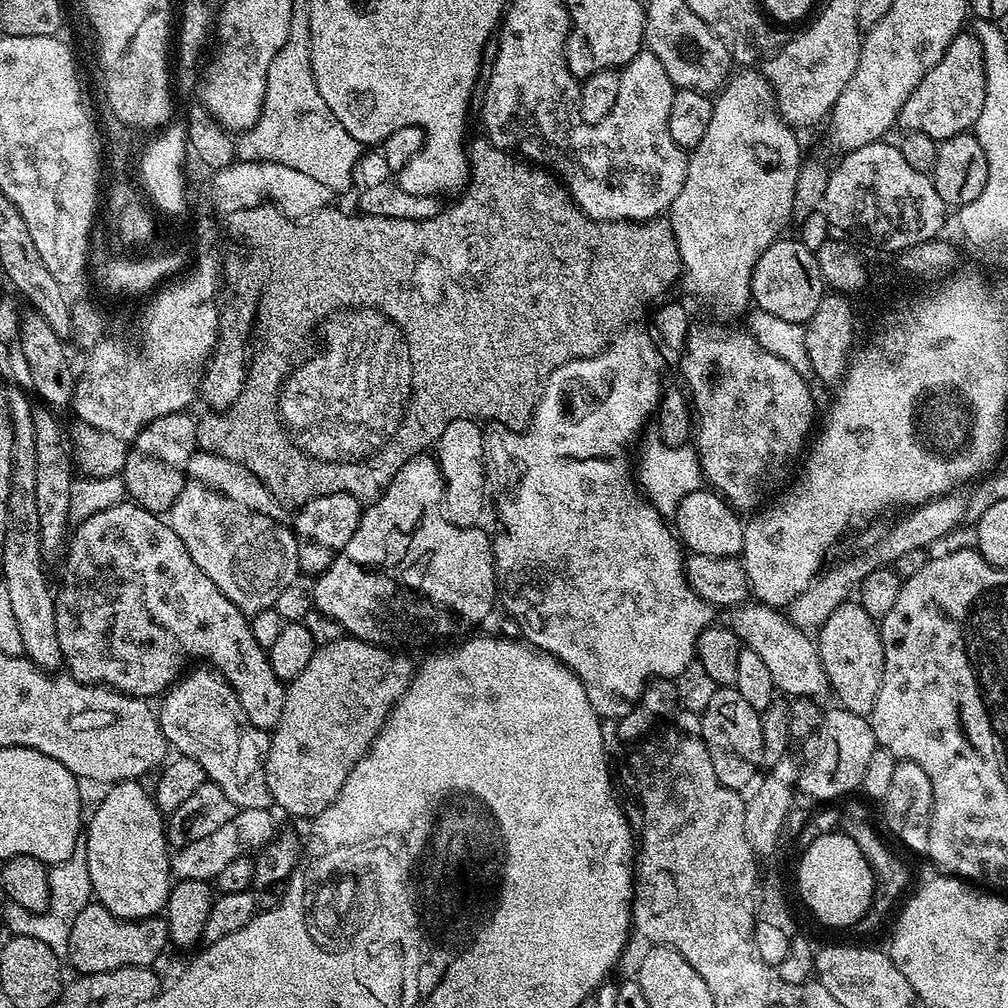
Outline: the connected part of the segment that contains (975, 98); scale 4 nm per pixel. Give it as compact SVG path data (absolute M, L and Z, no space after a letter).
M961 30L942 54L938 66L934 66L914 86L914 94L906 98L898 121L901 129L918 134L930 134L930 138L942 141L959 132L976 127L978 114L982 114L982 102L986 102L986 70L982 42L968 30Z

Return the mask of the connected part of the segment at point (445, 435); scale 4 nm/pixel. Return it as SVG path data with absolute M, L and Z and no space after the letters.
M458 418L442 430L434 445L434 459L444 479L442 507L448 519L463 528L473 527L484 508L484 432L480 428L477 421Z

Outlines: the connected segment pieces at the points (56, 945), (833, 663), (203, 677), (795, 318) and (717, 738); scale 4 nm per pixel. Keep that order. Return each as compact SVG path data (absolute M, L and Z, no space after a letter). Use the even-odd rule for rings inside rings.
M77 843L70 859L51 865L48 881L50 882L50 898L43 910L31 912L22 906L9 903L7 905L8 917L5 918L4 924L9 928L7 931L11 935L38 938L38 942L46 942L46 946L50 946L50 950L54 950L57 956L64 958L68 955L72 920L93 899L92 883L88 873L87 843Z
M858 602L844 603L830 614L825 624L819 629L818 647L831 695L833 697L836 695L840 699L837 700L839 707L865 718L871 717L884 673L884 647L877 621L873 620L870 614L866 614L866 610Z
M196 666L192 673L181 675L180 679L163 693L159 701L158 719L163 739L182 756L194 758L198 766L202 766L205 777L211 783L220 787L234 802L236 809L258 810L259 808L271 809L273 807L272 795L266 786L266 770L264 763L268 757L269 733L263 728L256 728L250 718L246 718L246 710L236 697L236 691L224 680L221 672L208 666Z
M799 239L775 240L754 266L752 300L759 311L774 314L774 318L786 318L786 322L807 325L814 310L818 310L818 302L822 302L824 295L826 285L816 261L816 254L806 250L806 246L802 246Z
M720 686L699 717L700 736L708 744L710 762L714 762L714 774L718 774L718 782L727 788L740 789L761 767L761 713L756 712L754 706L742 698L742 694L738 694L736 687Z

